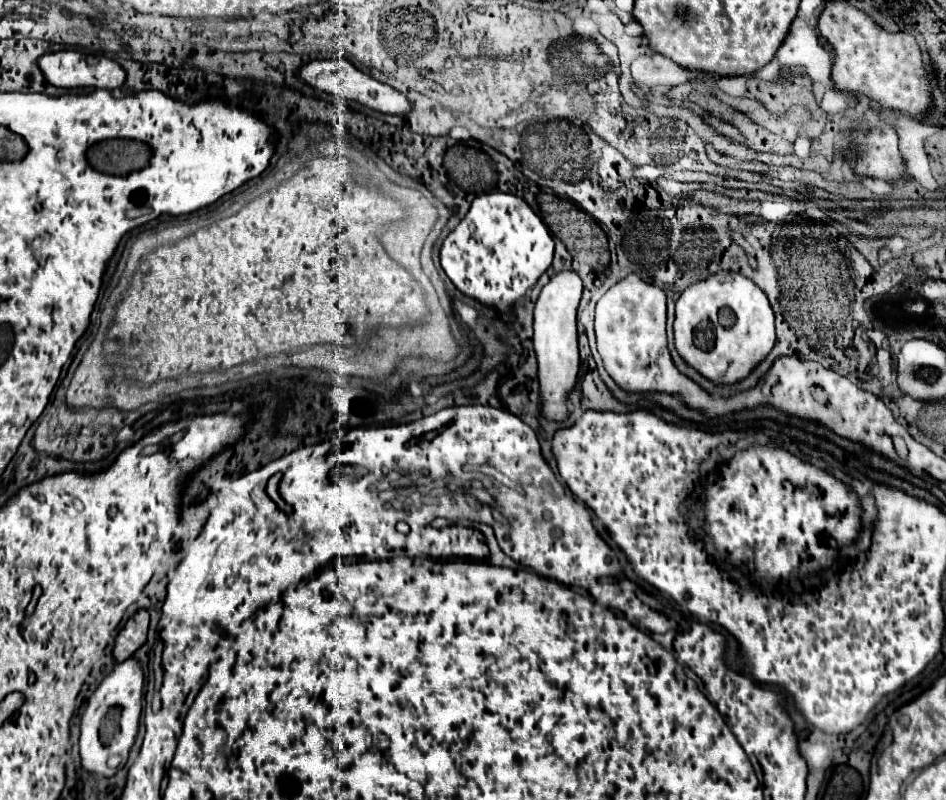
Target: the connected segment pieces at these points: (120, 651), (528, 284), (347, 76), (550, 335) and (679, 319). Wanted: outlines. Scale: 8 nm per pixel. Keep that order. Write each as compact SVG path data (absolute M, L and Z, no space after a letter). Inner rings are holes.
M139 610L133 618L127 620L127 624L123 626L123 630L117 636L115 650L113 650L115 660L123 662L129 656L133 656L133 652L145 644L147 630L149 630L149 612Z
M491 192L471 202L465 218L443 240L439 258L445 274L461 294L495 310L497 316L511 326L515 322L515 304L551 266L553 238L523 198Z
M345 58L313 60L313 62L309 62L307 66L303 66L303 68L299 70L299 76L301 76L309 86L313 86L313 88L317 88L317 90L335 94L335 96L339 96L339 98L343 98L343 100L355 100L355 102L359 102L359 104L363 104L363 106L367 106L367 108L379 110L379 112L383 112L383 114L409 114L409 112L411 112L411 106L413 106L411 100L409 100L403 92L399 92L399 90L395 90L395 88L391 88L391 86L387 86L387 84L375 80L373 76L369 76L369 74L357 70L357 68L355 68L351 62L347 62Z
M575 270L557 272L549 284L543 286L535 302L535 354L539 362L539 382L541 382L541 400L543 414L551 420L563 420L569 410L565 406L567 394L575 386L579 372L579 348L577 348L577 326L575 314L583 294L583 280Z
M719 270L681 292L675 310L675 348L685 362L697 368L705 378L719 384L733 384L745 378L771 352L775 344L773 322L771 304L753 280ZM723 306L731 308L737 316L729 328L721 326L717 318Z

